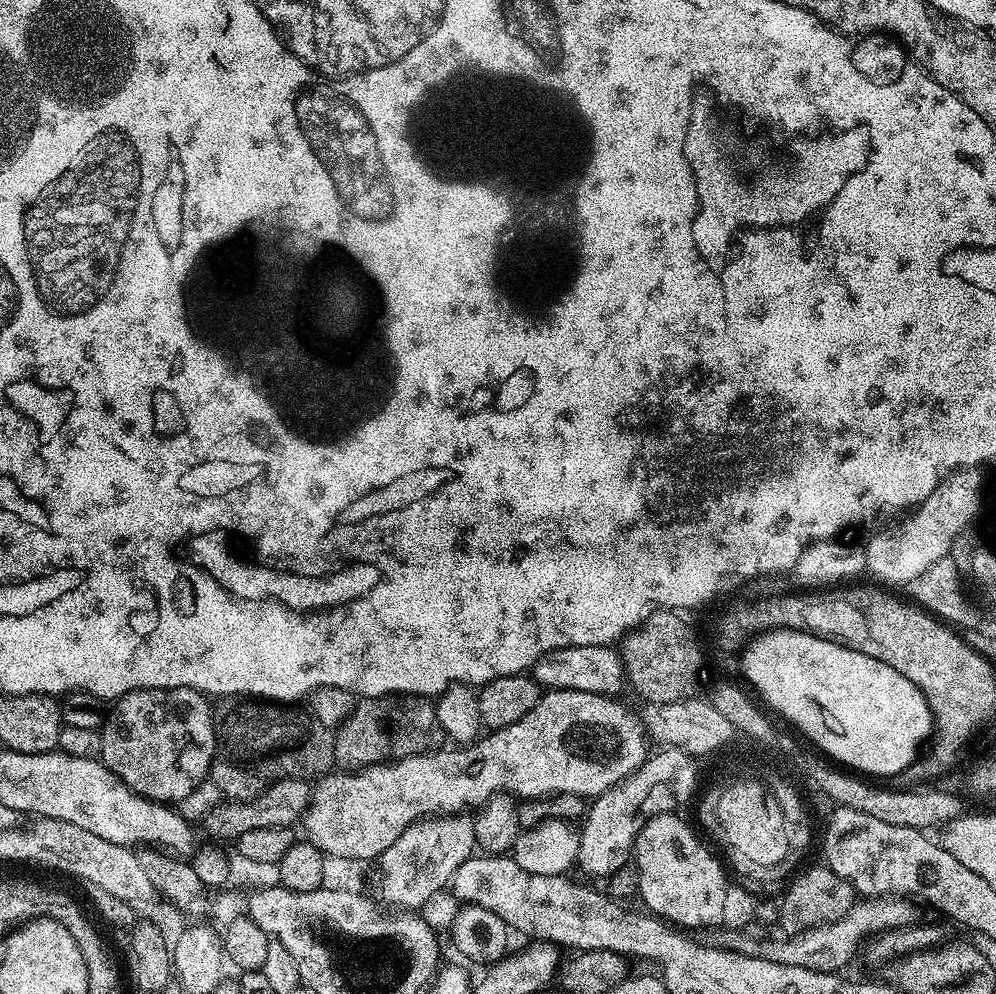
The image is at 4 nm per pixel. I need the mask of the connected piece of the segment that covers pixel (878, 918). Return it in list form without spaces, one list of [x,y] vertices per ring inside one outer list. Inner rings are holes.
[[[870,898],[857,901],[842,919],[784,938],[788,940],[769,938],[760,943],[746,938],[740,930],[712,930],[707,933],[706,940],[713,948],[727,949],[742,956],[760,956],[761,959],[776,962],[778,965],[802,966],[804,969],[814,969],[818,972],[837,973],[843,971],[842,968],[853,960],[860,943],[861,946],[865,943],[864,938],[869,939],[880,935],[881,932],[911,927],[918,918],[913,907],[915,905],[911,901],[902,898]]]

